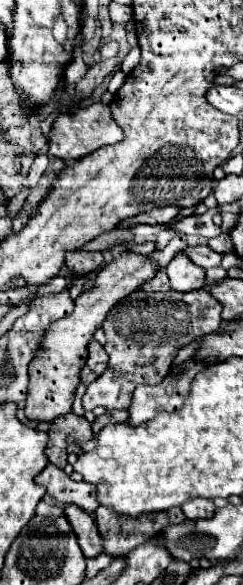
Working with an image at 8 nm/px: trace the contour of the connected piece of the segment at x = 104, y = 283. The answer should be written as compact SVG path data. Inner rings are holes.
M125 251L97 273L89 293L81 293L75 299L75 309L71 315L57 319L55 323L51 323L51 327L47 327L29 367L29 391L25 403L25 415L29 421L53 421L57 415L71 411L73 395L79 385L79 371L87 361L87 347L93 339L93 333L103 325L107 313L115 303L137 291L159 271L161 267L157 261Z

